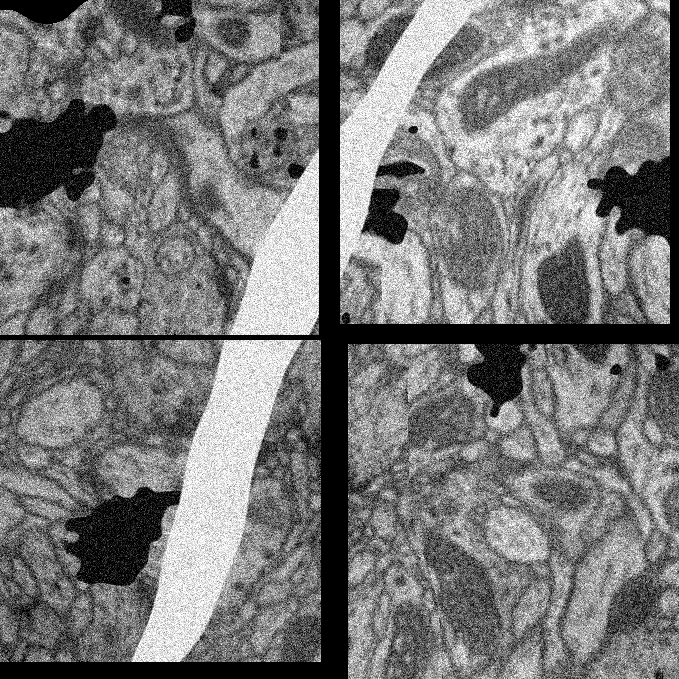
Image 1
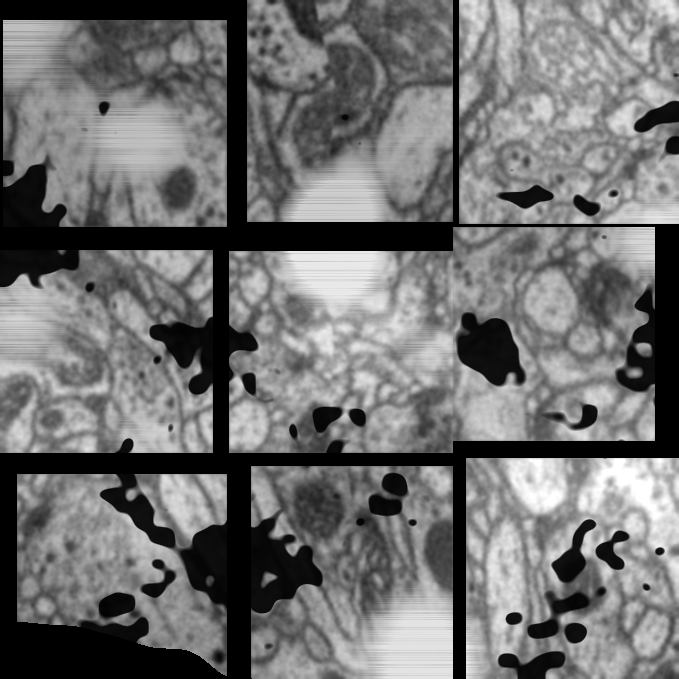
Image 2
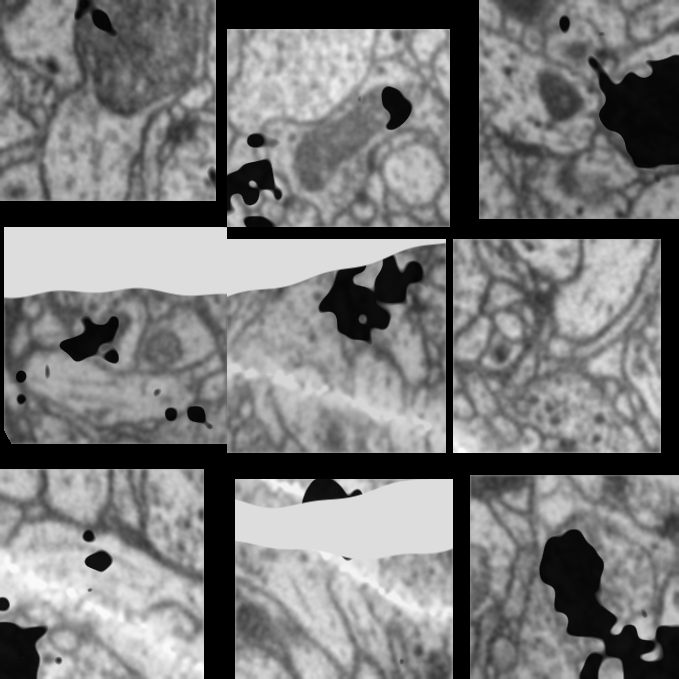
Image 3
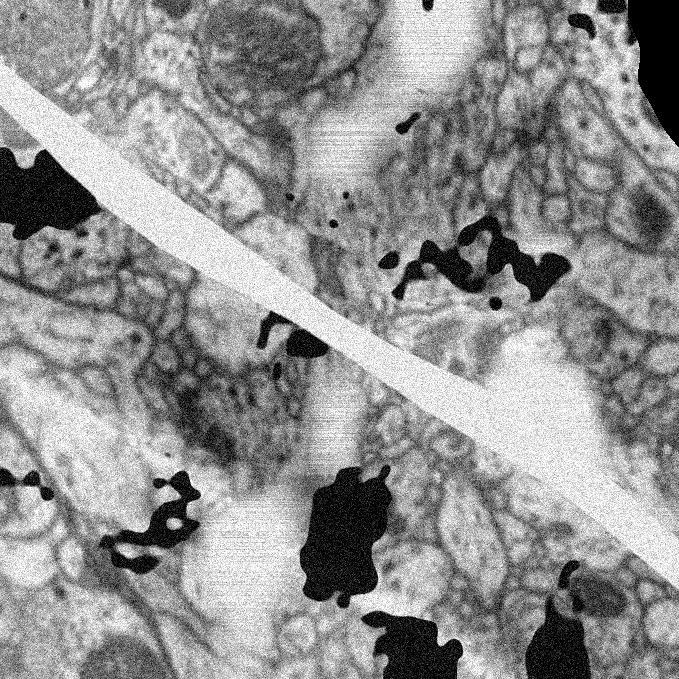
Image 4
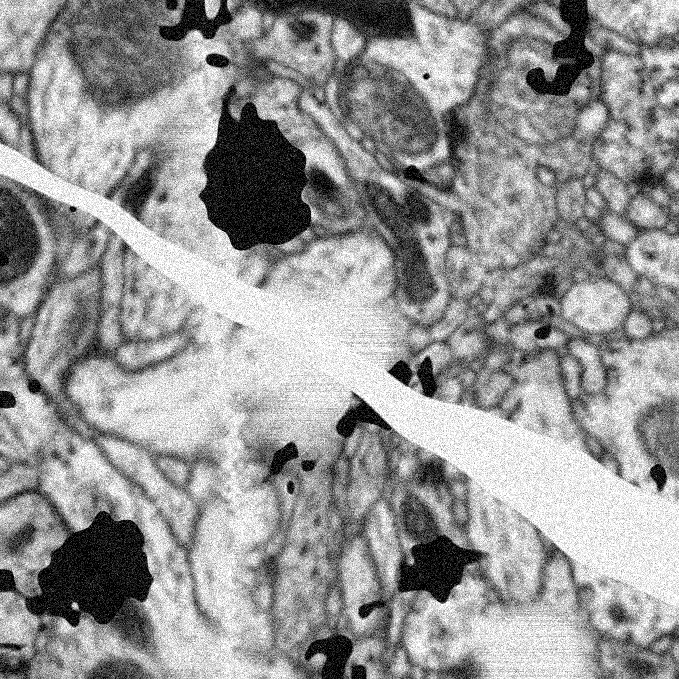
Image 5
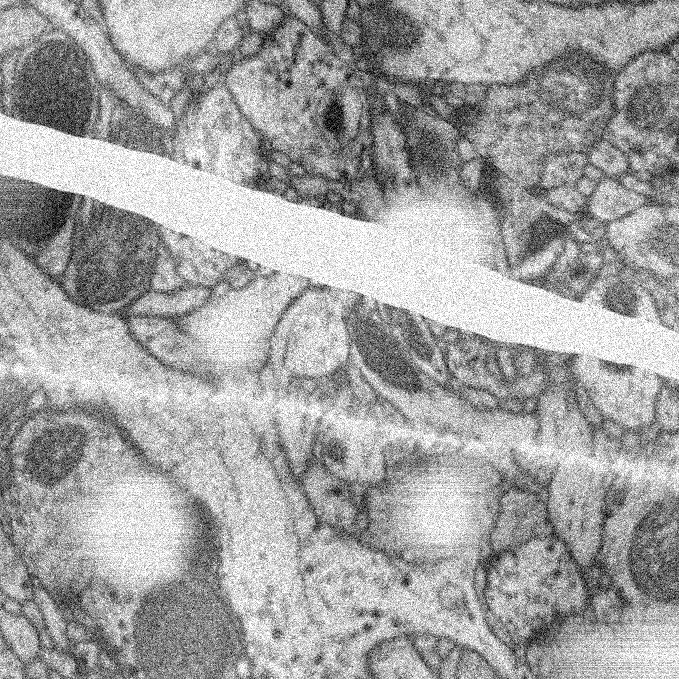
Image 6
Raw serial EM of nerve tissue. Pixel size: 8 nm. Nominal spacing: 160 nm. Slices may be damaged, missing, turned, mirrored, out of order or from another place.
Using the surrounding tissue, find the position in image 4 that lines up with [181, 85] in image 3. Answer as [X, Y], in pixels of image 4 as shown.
[69, 69]

